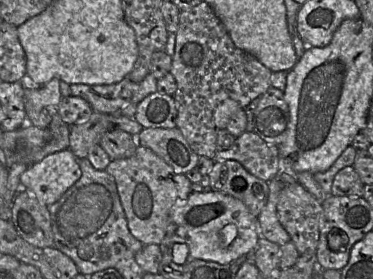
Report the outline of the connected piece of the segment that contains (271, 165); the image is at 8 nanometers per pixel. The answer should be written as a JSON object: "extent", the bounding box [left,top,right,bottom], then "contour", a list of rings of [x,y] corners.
{"extent":[213,132,279,182],"contour":[[[244,132],[227,150],[217,151],[213,161],[238,161],[248,172],[265,182],[274,179],[279,170],[278,146],[268,143],[254,132]]]}

